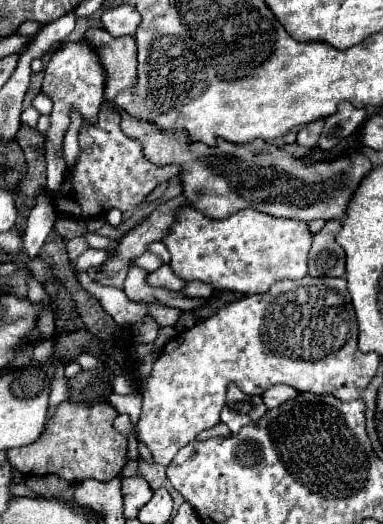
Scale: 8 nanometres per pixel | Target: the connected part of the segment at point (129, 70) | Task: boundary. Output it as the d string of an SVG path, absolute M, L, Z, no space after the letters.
M89 29L85 41L95 47L107 71L105 103L111 103L119 91L135 85L135 77L137 77L135 39L113 37L105 29Z

